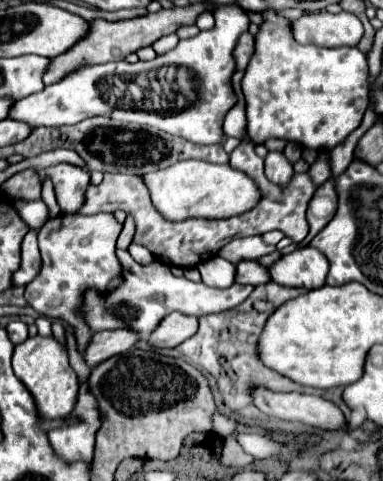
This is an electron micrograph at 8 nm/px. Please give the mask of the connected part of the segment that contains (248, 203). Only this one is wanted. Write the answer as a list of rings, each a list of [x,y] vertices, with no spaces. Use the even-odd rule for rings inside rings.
[[[179,161],[167,169],[145,173],[143,183],[151,193],[151,203],[169,221],[185,219],[225,219],[231,215],[241,215],[255,207],[259,201],[257,185],[241,171],[231,169],[231,165],[213,165],[205,161]]]

